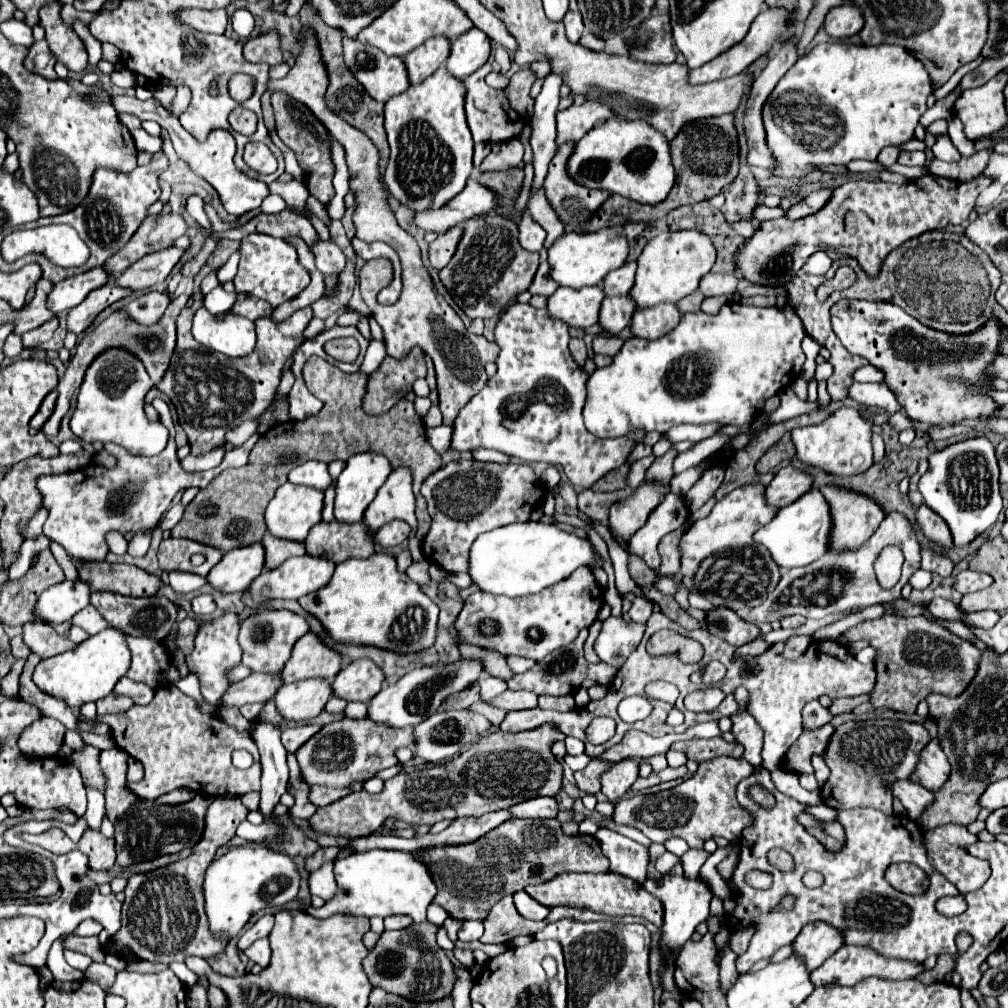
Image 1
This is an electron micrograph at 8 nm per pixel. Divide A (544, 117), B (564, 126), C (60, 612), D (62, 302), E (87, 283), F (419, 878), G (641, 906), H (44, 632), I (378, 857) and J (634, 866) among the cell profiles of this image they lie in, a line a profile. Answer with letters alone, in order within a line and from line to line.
A
B
C
D E
F I
G
H
J

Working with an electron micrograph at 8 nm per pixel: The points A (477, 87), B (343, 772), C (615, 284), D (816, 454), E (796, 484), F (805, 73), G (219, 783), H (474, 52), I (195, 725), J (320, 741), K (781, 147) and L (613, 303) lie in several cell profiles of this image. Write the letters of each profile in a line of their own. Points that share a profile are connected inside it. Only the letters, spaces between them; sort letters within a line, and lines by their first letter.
A
B J
C
D
E
F K
G I
H
L

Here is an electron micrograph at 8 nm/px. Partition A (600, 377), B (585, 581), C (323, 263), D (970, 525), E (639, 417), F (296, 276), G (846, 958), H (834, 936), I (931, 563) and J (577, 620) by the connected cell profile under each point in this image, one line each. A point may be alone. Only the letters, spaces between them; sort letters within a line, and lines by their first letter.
A E
B J
C
D
F
G
H
I

